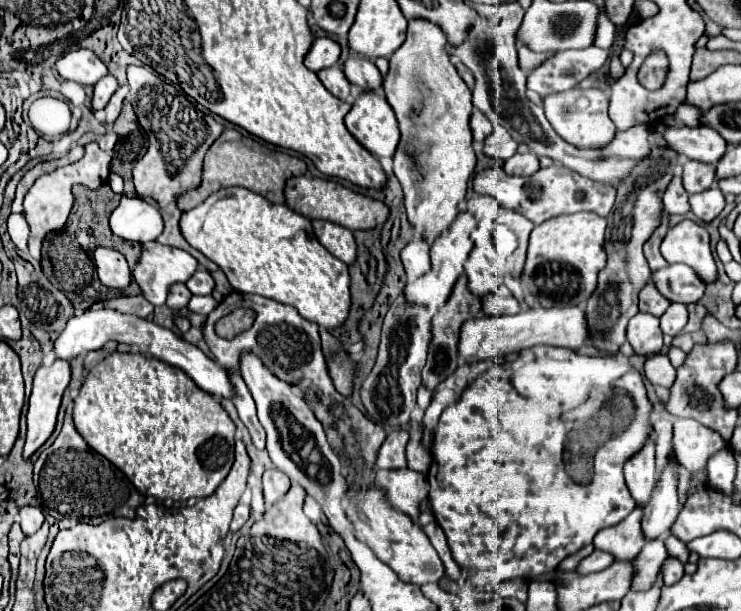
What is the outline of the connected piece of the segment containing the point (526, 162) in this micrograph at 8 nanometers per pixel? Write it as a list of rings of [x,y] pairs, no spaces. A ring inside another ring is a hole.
[[[515,153],[505,161],[505,173],[507,175],[521,175],[529,177],[535,171],[539,171],[539,157],[535,153]]]

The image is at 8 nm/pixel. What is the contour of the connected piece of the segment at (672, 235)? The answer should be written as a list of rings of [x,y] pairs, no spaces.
[[[683,219],[667,231],[661,243],[661,253],[669,263],[693,267],[705,283],[717,279],[717,267],[709,249],[709,233],[691,219]]]

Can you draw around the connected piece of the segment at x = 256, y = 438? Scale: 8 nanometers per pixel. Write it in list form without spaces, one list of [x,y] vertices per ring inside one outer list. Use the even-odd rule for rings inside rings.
[[[227,369],[229,379],[233,381],[233,403],[237,407],[239,419],[243,421],[243,425],[249,429],[253,445],[259,449],[265,449],[265,429],[261,427],[261,423],[257,421],[255,415],[255,407],[253,407],[253,397],[245,385],[245,381],[241,379],[241,375],[237,375],[235,371]]]

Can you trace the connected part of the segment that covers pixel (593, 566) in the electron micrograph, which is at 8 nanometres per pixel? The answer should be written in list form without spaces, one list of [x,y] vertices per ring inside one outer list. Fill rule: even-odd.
[[[593,551],[587,559],[581,561],[581,565],[577,567],[579,573],[593,573],[593,571],[603,571],[605,567],[609,567],[615,561],[615,557],[611,553],[603,553],[603,551]]]

